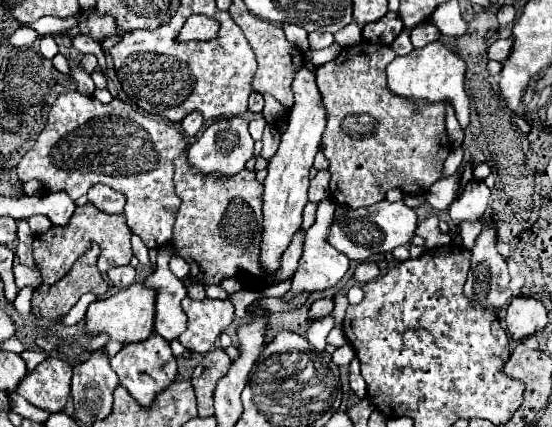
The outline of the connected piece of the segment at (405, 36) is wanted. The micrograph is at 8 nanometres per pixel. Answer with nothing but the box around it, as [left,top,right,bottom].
[391,31,413,55]

